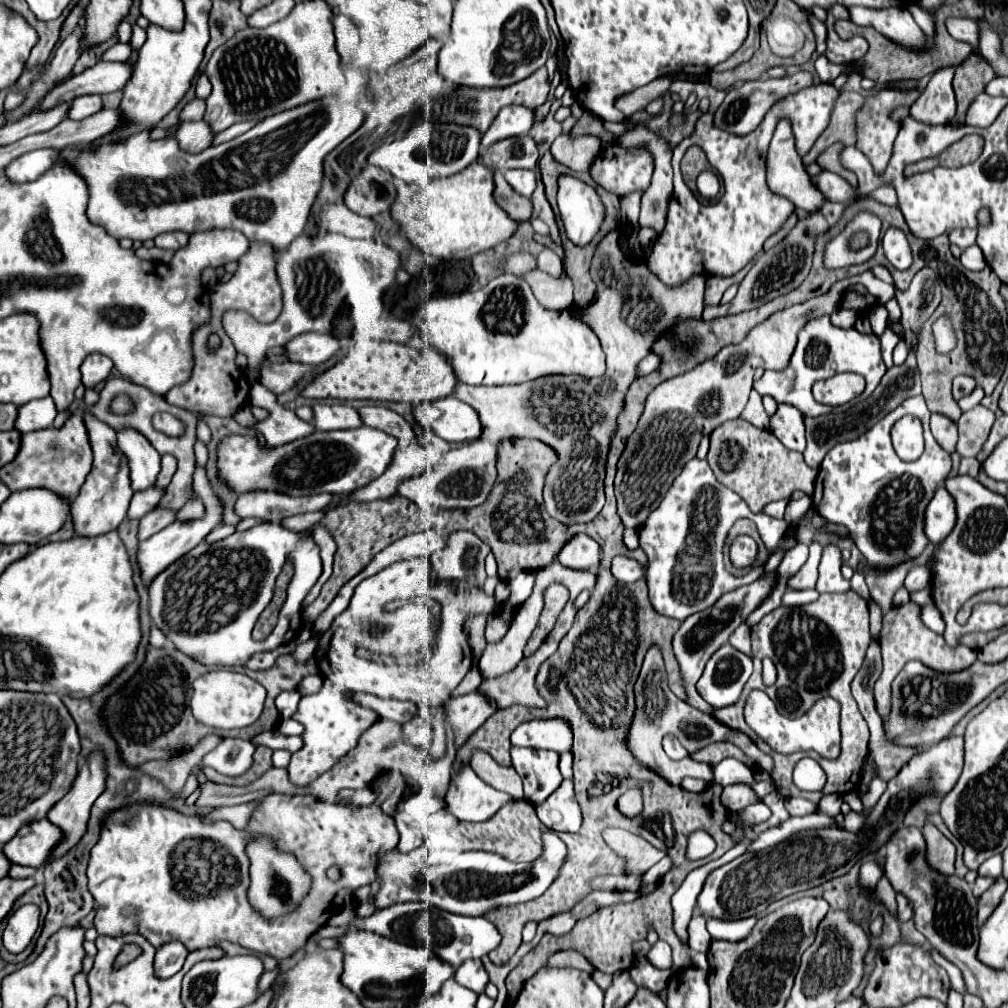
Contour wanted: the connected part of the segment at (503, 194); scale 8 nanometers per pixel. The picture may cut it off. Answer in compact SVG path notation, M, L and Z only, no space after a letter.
M495 170L495 198L499 202L499 206L503 206L503 210L507 210L507 214L519 222L527 222L533 214L533 204L531 198L517 194L507 180L503 178L501 172Z

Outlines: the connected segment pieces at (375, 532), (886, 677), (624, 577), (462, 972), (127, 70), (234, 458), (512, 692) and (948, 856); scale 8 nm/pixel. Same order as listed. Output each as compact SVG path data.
M395 494L391 498L385 498L385 500L375 500L375 502L363 502L363 504L351 504L351 506L343 506L343 508L337 508L337 510L331 510L321 522L319 526L327 526L329 534L335 538L337 542L337 552L335 552L335 574L327 580L325 588L321 590L319 598L309 604L305 610L303 610L303 618L307 624L313 624L319 614L333 602L333 598L337 596L339 588L351 580L355 574L359 574L371 560L377 552L381 552L383 548L387 548L389 544L393 544L395 540L411 534L411 532L417 532L419 528L415 526L419 524L419 518L417 518L417 506Z
M913 600L891 608L887 612L887 620L883 620L883 630L879 636L879 644L881 644L881 654L883 654L883 671L882 679L875 682L873 694L875 694L875 702L877 702L877 712L883 720L883 716L888 717L891 712L891 682L895 680L895 676L901 672L901 668L909 662L909 660L919 660L921 664L929 666L935 672L941 674L951 674L951 672L959 672L965 670L967 666L971 666L971 662L977 660L977 651L971 648L949 648L943 640L943 636L935 634L933 630L929 630L920 618L919 604L915 604Z
M693 458L683 468L683 474L675 478L659 508L649 514L647 522L639 530L639 546L647 554L647 566L641 566L633 558L617 556L611 566L613 576L619 582L645 578L653 608L663 616L682 622L691 614L713 606L725 592L747 584L747 580L757 580L763 574L763 564L755 566L745 576L733 576L725 570L723 546L737 518L749 518L757 524L759 536L769 552L777 548L781 536L789 528L785 520L777 520L767 514L753 514L749 506L739 498L739 494L735 494L715 478L705 460Z
M467 960L467 962L463 962L463 966L459 966L455 970L455 980L461 986L473 990L475 994L483 994L485 986L489 984L489 978L487 978L487 972L483 970L481 960Z
M99 62L93 68L85 70L79 76L69 78L67 82L59 84L51 94L47 94L47 100L37 106L37 110L45 110L51 104L67 102L83 94L107 94L123 90L133 74L133 64L129 62Z
M371 426L349 430L313 432L279 448L261 450L255 436L229 436L219 444L219 472L225 482L241 492L247 490L275 490L291 496L307 494L351 494L359 486L367 486L379 478L391 464L397 450L397 438Z
M571 596L569 598L571 602L563 608L563 612L559 614L559 618L557 618L557 624L555 624L555 628L553 628L553 632L545 638L545 642L541 644L541 648L531 656L531 658L523 658L513 670L509 670L509 672L505 672L505 674L501 674L501 676L497 676L497 678L489 678L489 680L483 680L483 684L481 684L481 690L487 694L487 696L491 696L491 698L495 698L495 702L501 706L501 708L507 708L507 706L513 706L513 704L525 704L525 706L541 706L541 696L537 694L537 690L535 690L535 684L533 684L533 680L535 680L535 674L537 674L537 668L541 666L541 662L543 660L547 660L551 654L555 654L555 650L557 650L557 646L559 646L559 642L561 642L561 638L569 632L569 628L571 628L571 624L573 624L573 620L575 620L575 616L577 616L577 608L575 608L575 598Z
M927 822L923 826L923 836L927 842L927 864L937 870L939 874L953 874L955 872L955 846L949 838L945 838L935 824Z

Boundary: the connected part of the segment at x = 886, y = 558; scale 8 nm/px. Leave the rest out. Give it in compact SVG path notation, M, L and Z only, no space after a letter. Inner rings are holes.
M923 396L907 398L895 412L889 412L883 420L879 420L871 430L861 434L859 438L851 442L841 442L837 444L831 452L827 452L817 486L813 492L813 504L821 516L825 516L831 524L845 526L849 532L849 538L855 542L863 558L867 560L869 570L891 570L907 560L917 558L925 546L929 544L929 538L925 536L925 508L929 506L931 498L935 496L935 490L945 484L945 480L951 474L951 456L935 442L935 438L929 432L929 408L925 404ZM903 416L915 416L921 420L923 430L925 430L925 454L917 462L903 462L891 444L891 426L903 418Z

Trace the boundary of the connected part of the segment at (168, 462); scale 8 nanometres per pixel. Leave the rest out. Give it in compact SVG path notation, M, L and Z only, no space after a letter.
M165 454L165 456L161 458L161 474L159 474L157 486L159 486L159 488L165 488L165 486L171 482L175 470L177 470L177 460L175 460L173 456L167 456L167 454Z

